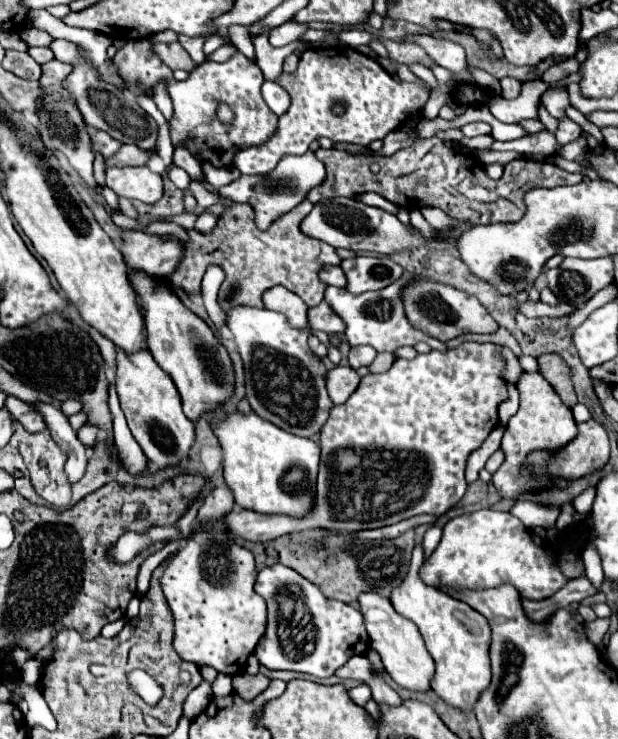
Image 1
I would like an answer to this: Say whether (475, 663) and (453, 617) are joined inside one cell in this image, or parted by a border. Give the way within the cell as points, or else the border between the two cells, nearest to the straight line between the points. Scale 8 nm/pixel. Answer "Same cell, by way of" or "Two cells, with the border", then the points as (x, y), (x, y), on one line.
Same cell, by way of (467, 639)

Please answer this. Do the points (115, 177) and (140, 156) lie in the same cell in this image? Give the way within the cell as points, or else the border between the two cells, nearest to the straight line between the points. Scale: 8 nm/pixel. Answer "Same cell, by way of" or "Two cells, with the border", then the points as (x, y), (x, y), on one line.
Two cells, with the border (107, 165), (119, 167), (136, 167), (146, 165)

